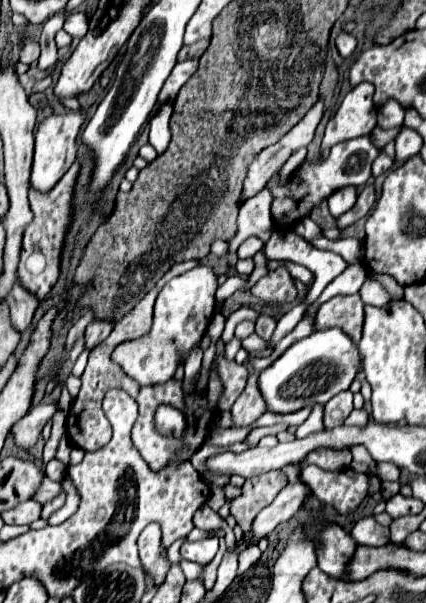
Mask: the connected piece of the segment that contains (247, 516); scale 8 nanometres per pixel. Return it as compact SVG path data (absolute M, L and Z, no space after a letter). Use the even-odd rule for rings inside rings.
M277 470L245 480L241 488L241 496L231 502L231 514L235 516L237 524L243 528L245 536L249 536L251 522L257 516L257 512L261 512L267 504L271 504L277 492L285 488L285 484L287 478Z

